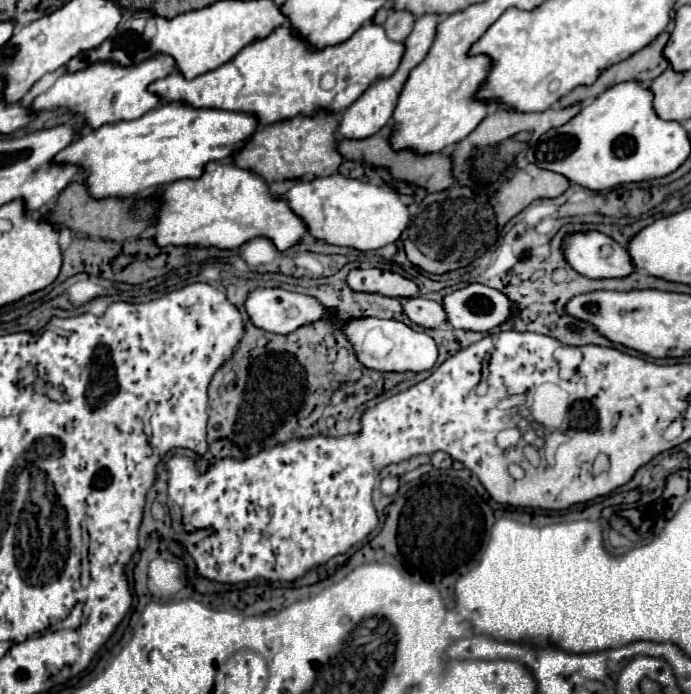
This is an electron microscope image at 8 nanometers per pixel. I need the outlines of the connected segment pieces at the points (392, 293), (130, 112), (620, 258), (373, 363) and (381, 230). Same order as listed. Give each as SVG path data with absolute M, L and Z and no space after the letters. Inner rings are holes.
M353 269L347 277L347 283L353 291L379 293L385 297L409 299L417 295L417 285L413 281L381 269Z
M157 55L133 67L117 67L115 63L95 63L85 71L59 77L49 91L33 99L29 111L39 115L45 111L57 111L65 107L73 115L79 115L83 123L91 129L97 129L105 123L119 123L121 119L137 119L137 115L145 115L145 111L151 111L159 105L157 95L149 93L147 85L169 75L173 69L175 63L169 55Z
M597 231L573 233L565 237L563 247L565 247L563 253L569 265L585 277L591 277L591 279L627 277L635 271L629 251L603 233L597 233ZM605 245L613 247L611 255L603 255Z
M357 317L357 319L347 319L345 323L341 323L341 331L353 345L359 363L379 373L391 373L391 371L419 373L419 371L431 369L437 361L435 341L427 333L419 333L411 329L403 321L379 319L379 317Z
M339 173L295 183L281 195L281 199L289 203L291 211L299 219L303 219L311 237L329 245L351 247L359 251L379 249L395 243L401 231L409 225L409 209L393 191L373 183L363 183L359 179L343 177Z

